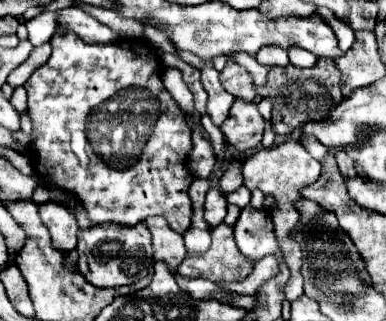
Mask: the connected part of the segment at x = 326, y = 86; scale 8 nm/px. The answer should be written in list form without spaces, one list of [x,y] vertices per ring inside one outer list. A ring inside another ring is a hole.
[[[318,59],[318,63],[310,69],[298,69],[294,65],[288,67],[272,67],[268,71],[268,81],[264,87],[256,87],[256,93],[264,99],[272,101],[272,107],[280,115],[280,123],[274,123],[272,129],[278,135],[284,135],[284,127],[288,133],[298,129],[302,123],[310,119],[328,117],[328,113],[342,101],[340,93],[340,71],[336,69],[332,59]],[[318,109],[318,111],[308,111]]]

